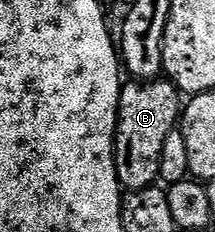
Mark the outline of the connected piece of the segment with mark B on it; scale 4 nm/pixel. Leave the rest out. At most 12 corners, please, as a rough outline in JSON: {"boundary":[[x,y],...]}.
{"boundary":[[169,80],[123,85],[114,159],[127,191],[159,180],[184,113]]}

